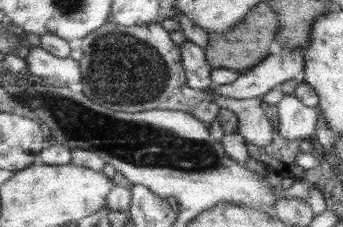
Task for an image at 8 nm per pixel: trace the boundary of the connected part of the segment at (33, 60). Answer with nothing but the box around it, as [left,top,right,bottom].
[25,47,82,84]

